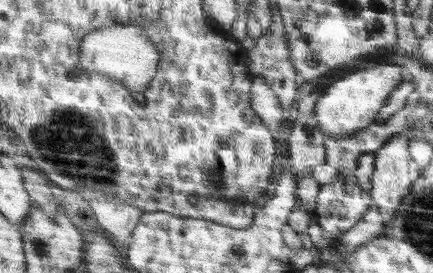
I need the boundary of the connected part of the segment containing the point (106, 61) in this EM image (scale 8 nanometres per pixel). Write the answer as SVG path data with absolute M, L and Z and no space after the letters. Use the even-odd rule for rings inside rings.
M132 24L105 26L95 30L82 40L80 67L84 71L97 72L120 80L128 90L138 92L140 95L140 92L144 92L150 80L155 77L158 60L160 60L156 46L150 42L146 34L143 28Z

